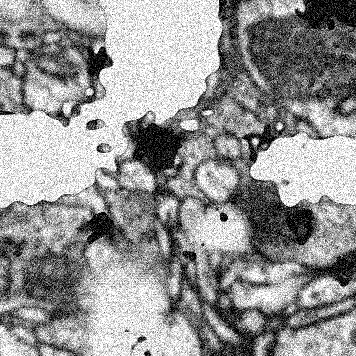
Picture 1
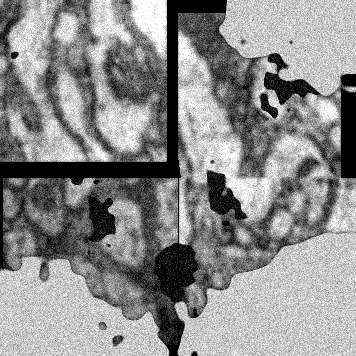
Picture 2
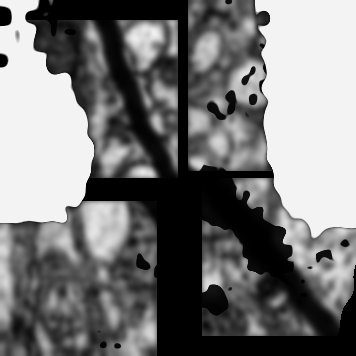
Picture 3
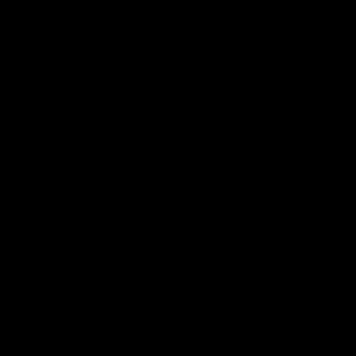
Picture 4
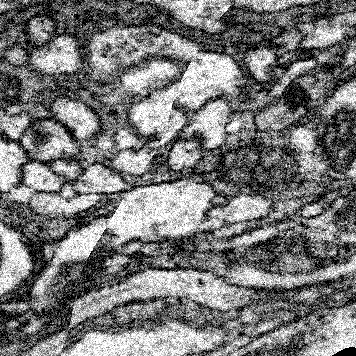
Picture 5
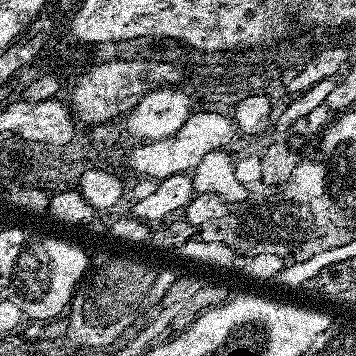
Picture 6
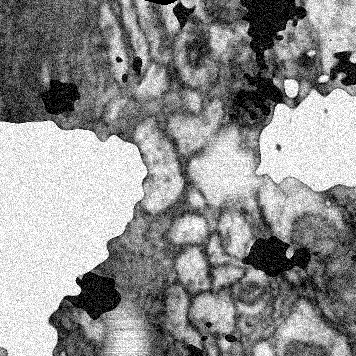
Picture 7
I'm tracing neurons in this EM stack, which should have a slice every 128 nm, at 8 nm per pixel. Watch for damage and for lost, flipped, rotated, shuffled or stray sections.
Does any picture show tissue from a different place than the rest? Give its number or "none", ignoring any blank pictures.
1

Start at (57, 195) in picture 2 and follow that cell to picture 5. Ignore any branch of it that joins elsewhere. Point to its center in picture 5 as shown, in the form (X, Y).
(46, 139)

